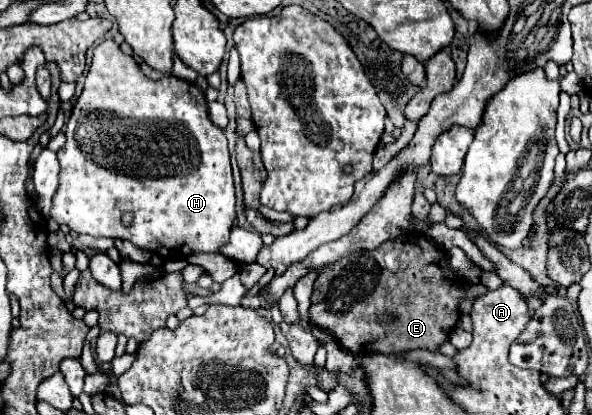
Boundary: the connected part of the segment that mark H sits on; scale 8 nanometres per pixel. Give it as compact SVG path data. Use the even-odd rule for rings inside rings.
M106 39L98 43L92 55L92 65L86 75L86 83L82 89L82 95L78 97L72 115L66 125L66 143L58 151L58 161L60 161L60 185L56 191L56 197L52 197L52 209L50 209L50 219L54 219L58 225L68 227L70 231L76 233L86 233L92 237L112 237L112 239L124 239L130 241L132 245L140 249L148 249L150 253L160 255L162 259L186 259L190 253L198 251L208 251L214 253L218 251L224 243L228 243L230 229L236 219L236 199L234 199L234 183L232 183L232 167L230 167L230 155L228 155L228 141L224 135L224 129L214 125L208 117L208 101L204 91L190 81L178 79L174 75L166 77L164 81L152 81L146 77L140 69L140 65L134 61L132 55L124 55L120 45L114 39ZM130 213L132 223L124 225L122 215Z

